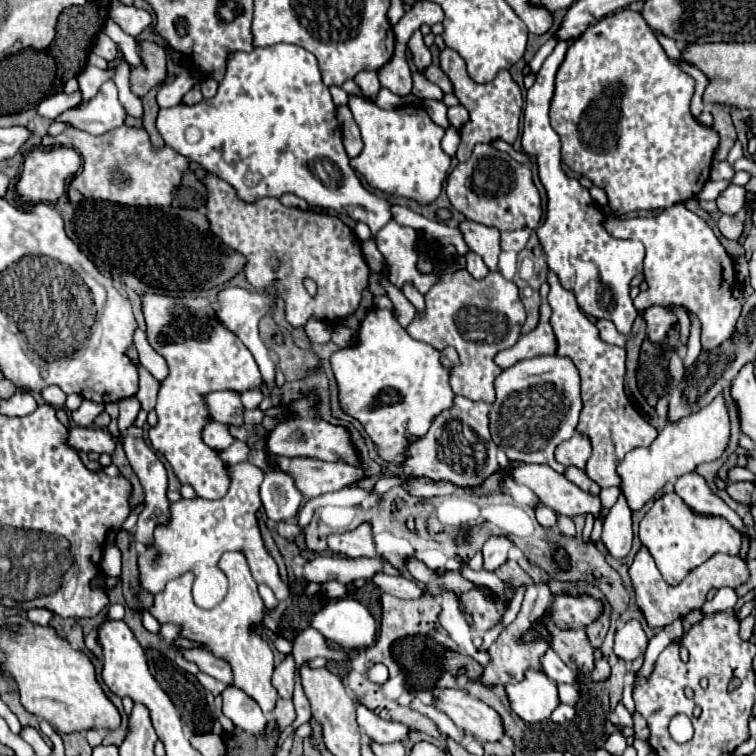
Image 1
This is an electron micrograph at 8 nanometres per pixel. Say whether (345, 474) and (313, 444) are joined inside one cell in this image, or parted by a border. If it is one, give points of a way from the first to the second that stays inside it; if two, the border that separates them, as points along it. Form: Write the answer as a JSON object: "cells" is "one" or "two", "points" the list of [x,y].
{"cells":"two","points":[[272,454],[275,454],[276,456],[287,456],[290,458],[315,458],[328,462],[343,460],[345,463],[350,463],[354,466],[359,465]]}

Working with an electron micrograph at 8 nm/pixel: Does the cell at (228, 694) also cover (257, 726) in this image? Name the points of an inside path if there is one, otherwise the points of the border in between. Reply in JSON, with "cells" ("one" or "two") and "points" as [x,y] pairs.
{"cells":"one","points":[[238,713]]}

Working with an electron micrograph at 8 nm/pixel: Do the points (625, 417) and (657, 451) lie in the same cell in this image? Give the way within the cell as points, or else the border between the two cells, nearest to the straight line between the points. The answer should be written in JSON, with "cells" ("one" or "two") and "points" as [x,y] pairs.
{"cells":"two","points":[[621,488],[622,479],[618,474],[618,466],[623,462],[629,451],[651,444],[657,438],[659,429]]}

